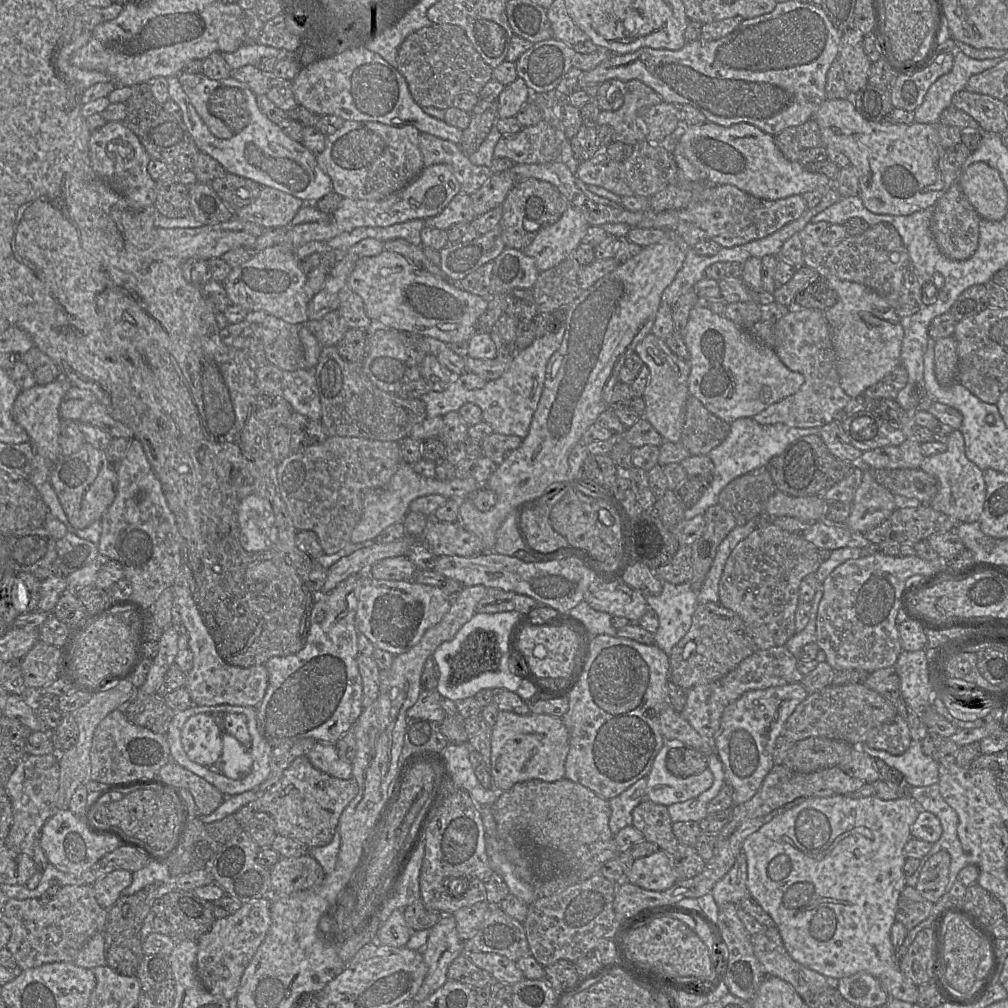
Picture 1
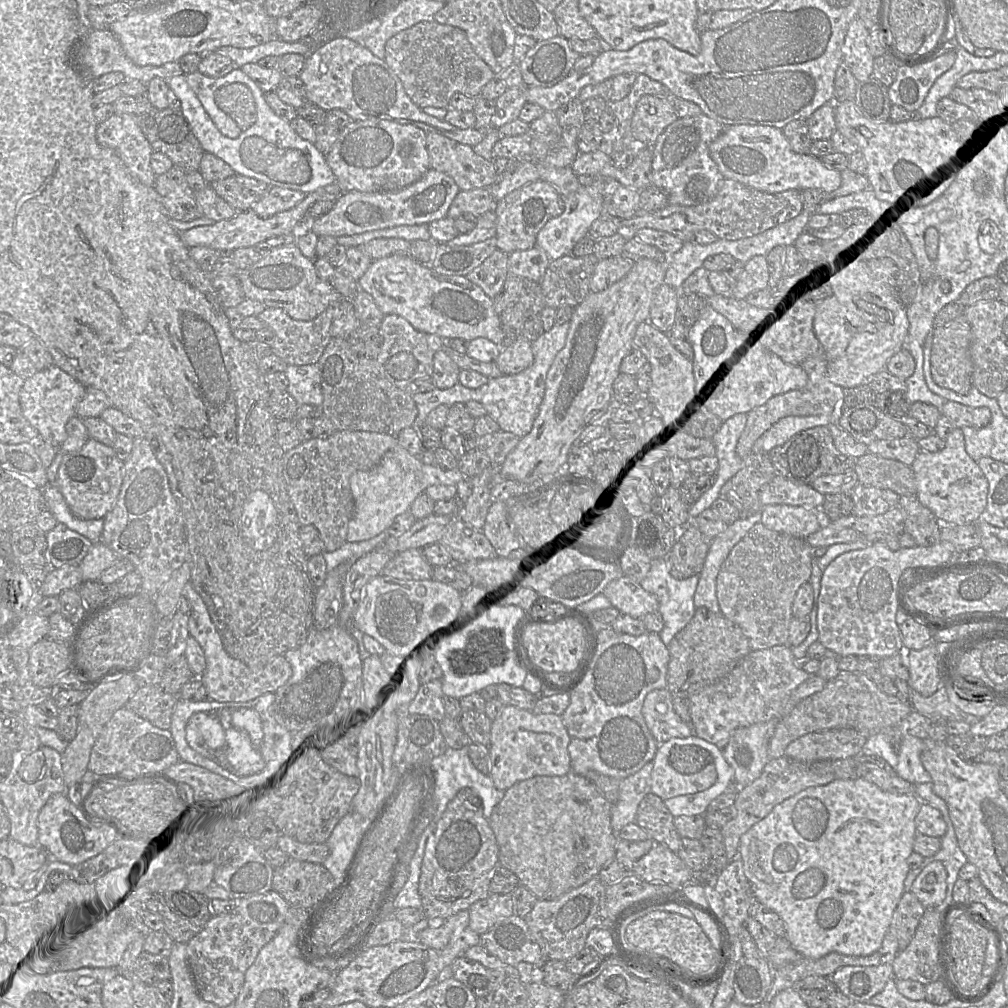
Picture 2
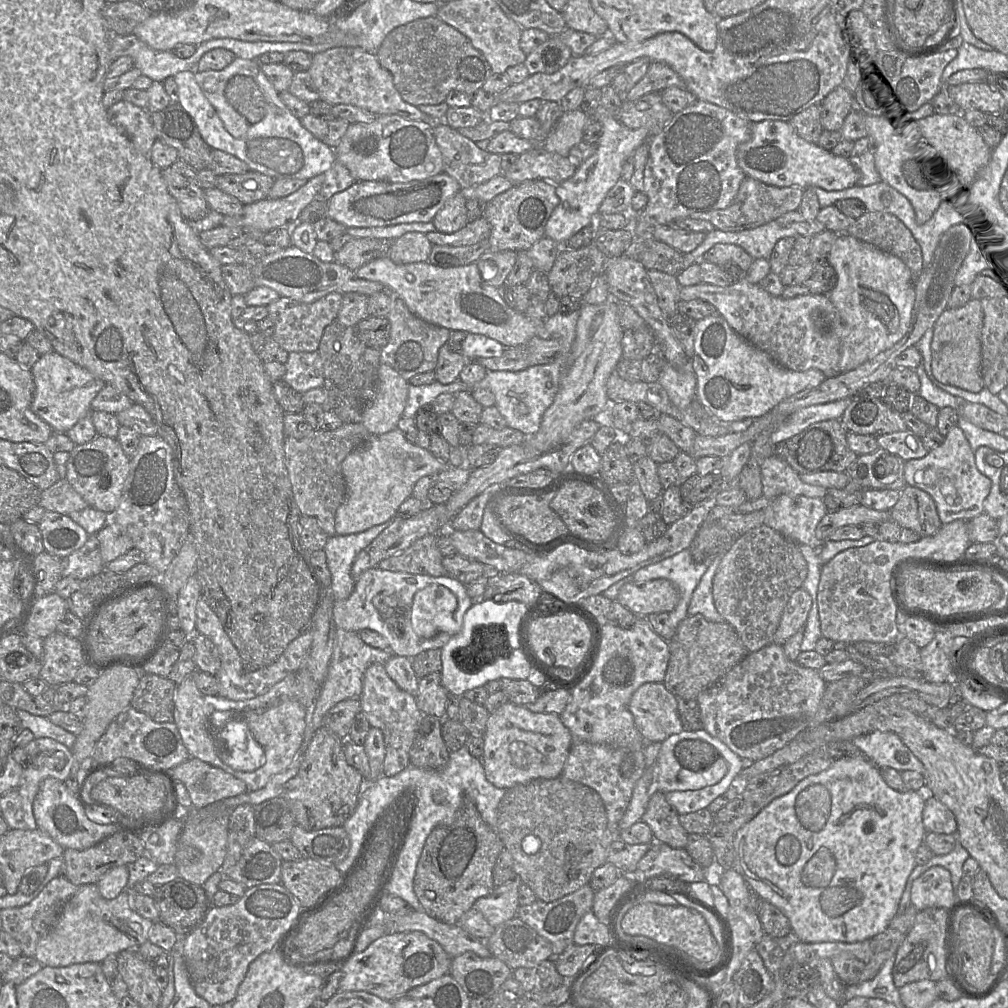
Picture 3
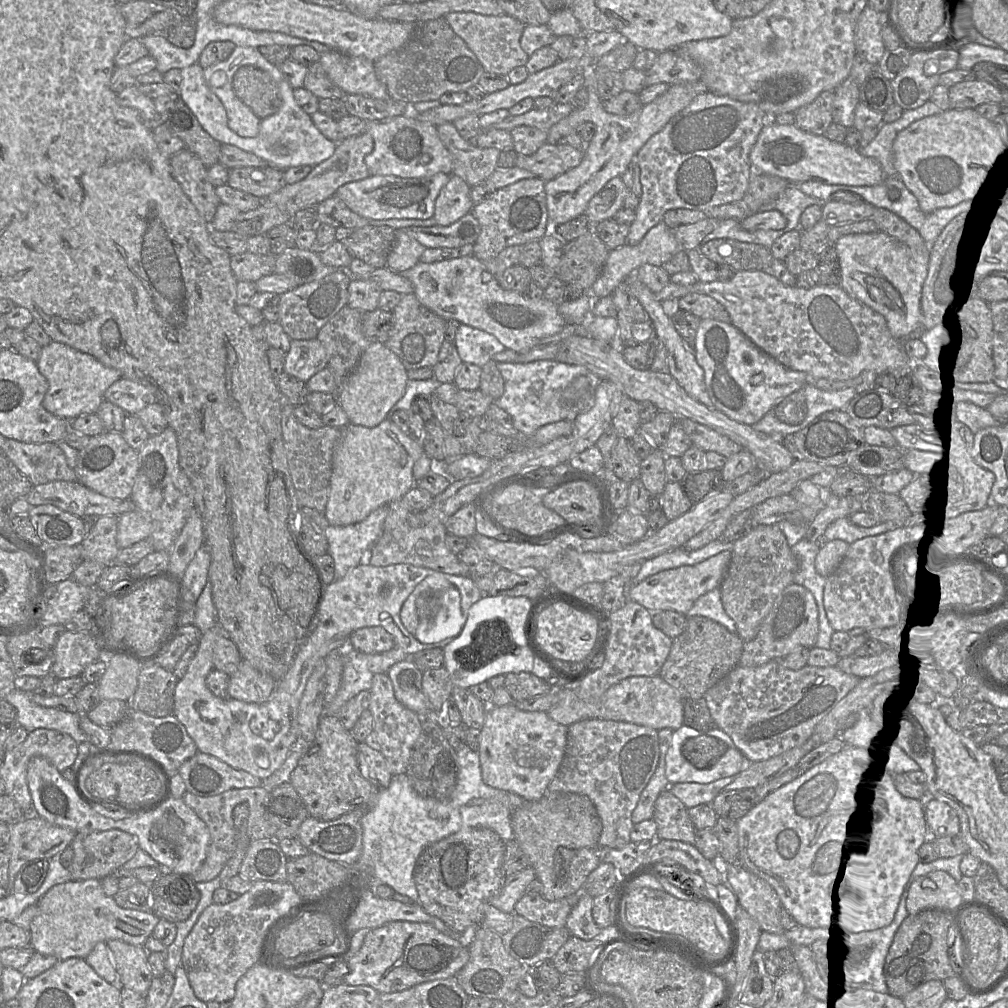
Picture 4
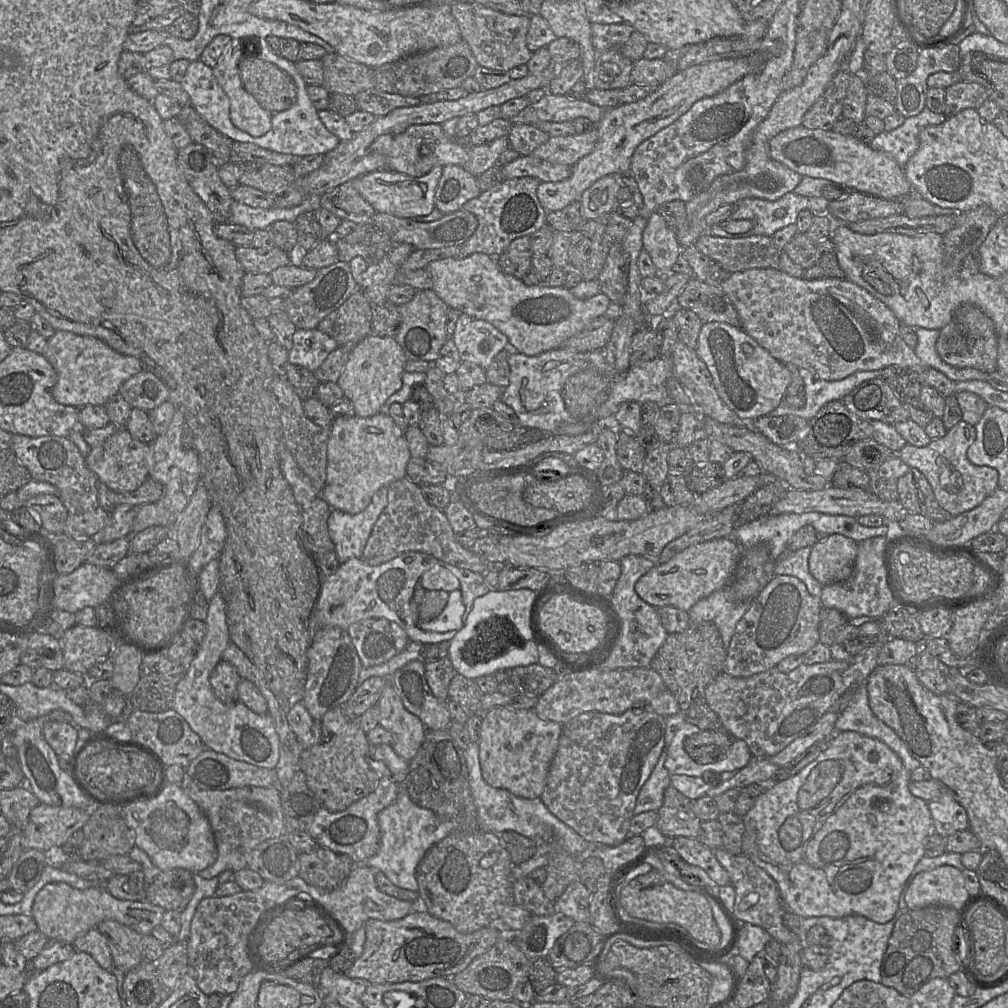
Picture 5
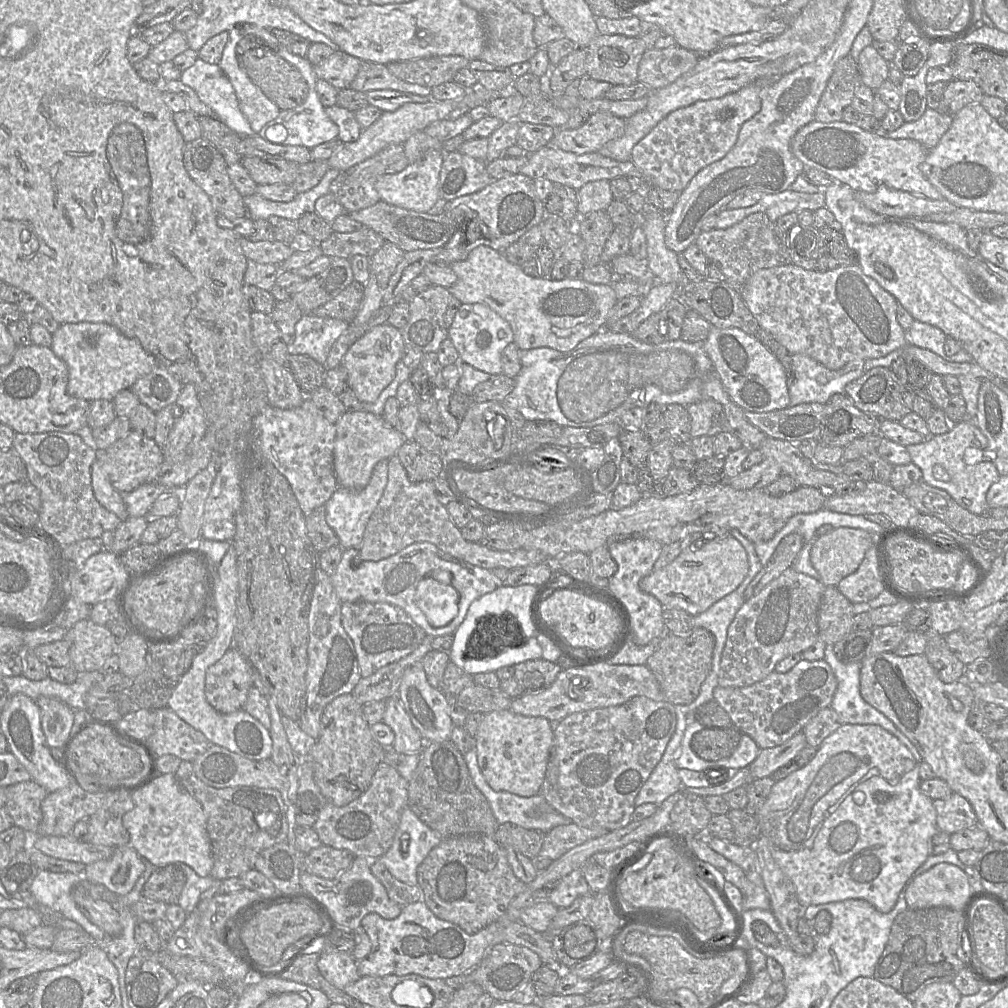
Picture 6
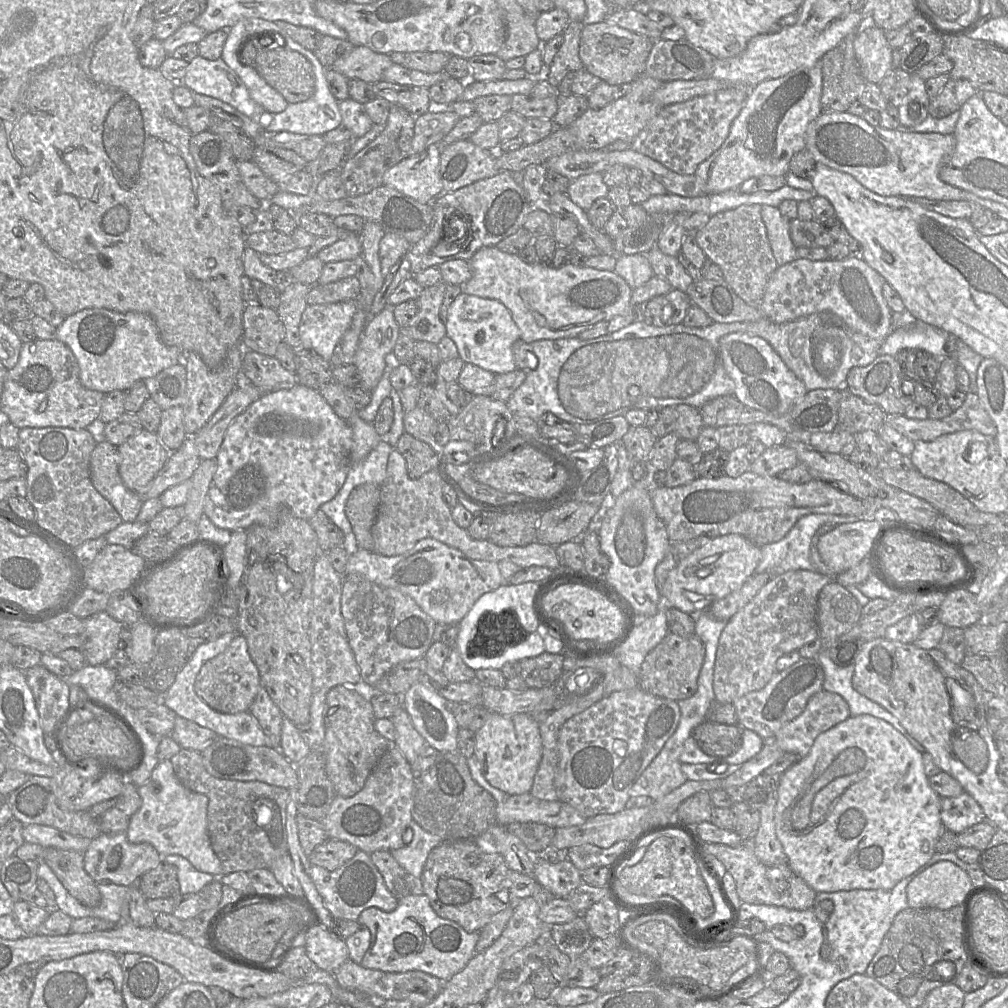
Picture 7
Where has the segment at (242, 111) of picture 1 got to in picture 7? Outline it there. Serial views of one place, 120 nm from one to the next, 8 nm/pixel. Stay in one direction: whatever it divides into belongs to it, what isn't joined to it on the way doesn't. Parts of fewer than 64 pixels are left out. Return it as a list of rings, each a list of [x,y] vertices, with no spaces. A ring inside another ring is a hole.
[[[247,41],[244,44],[243,53],[244,65],[252,66],[258,74],[276,91],[278,91],[289,104],[299,103],[310,99],[316,91],[316,77],[313,71],[313,66],[309,60],[303,56],[301,53],[291,50],[290,48],[282,47],[282,45],[277,45],[276,48],[262,48],[262,47],[245,47]]]

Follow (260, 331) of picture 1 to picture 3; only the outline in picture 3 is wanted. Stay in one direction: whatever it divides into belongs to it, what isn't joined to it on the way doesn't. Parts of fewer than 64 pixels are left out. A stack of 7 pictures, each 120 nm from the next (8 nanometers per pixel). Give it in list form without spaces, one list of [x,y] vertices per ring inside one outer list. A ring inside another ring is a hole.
[[[337,292],[312,303],[302,303],[287,297],[278,298],[267,306],[268,316],[275,323],[272,338],[288,353],[317,351],[325,328],[337,318],[342,300],[343,295]]]

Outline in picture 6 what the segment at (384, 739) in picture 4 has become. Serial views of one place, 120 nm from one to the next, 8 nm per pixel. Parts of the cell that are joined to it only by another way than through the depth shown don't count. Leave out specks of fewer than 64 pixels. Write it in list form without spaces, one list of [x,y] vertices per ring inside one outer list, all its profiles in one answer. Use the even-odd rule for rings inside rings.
[[[397,695],[386,700],[383,722],[394,733],[395,738],[392,748],[396,752],[401,754],[417,754],[421,752],[425,746],[425,740],[412,724]]]

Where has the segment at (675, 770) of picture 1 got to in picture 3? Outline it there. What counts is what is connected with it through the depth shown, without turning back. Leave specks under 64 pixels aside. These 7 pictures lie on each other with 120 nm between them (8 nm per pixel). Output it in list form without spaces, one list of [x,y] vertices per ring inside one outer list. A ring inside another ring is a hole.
[[[699,739],[680,741],[675,746],[674,753],[682,766],[693,772],[707,771],[722,757],[714,746]]]

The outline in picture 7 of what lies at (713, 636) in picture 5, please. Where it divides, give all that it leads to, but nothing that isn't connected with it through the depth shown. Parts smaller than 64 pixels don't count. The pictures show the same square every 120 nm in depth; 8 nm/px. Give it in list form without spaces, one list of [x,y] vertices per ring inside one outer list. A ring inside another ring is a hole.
[[[669,632],[643,661],[639,671],[638,688],[654,696],[673,701],[690,698],[697,690],[704,658],[705,645],[697,635],[680,637]]]

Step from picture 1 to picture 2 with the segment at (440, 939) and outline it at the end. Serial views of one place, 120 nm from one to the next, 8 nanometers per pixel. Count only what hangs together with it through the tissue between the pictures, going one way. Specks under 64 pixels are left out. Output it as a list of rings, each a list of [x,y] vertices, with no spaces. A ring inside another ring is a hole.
[[[462,910],[444,920],[444,925],[450,930],[450,940],[447,946],[438,951],[440,978],[445,976],[456,958],[464,956],[464,952],[479,944],[480,935],[469,927],[469,911]]]

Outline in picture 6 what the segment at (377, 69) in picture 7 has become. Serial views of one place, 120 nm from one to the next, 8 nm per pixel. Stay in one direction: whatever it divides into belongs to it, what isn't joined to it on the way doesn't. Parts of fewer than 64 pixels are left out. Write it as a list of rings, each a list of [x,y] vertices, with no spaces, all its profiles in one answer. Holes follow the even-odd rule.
[[[341,50],[313,65],[318,79],[323,79],[340,90],[350,86],[356,77],[363,60]]]

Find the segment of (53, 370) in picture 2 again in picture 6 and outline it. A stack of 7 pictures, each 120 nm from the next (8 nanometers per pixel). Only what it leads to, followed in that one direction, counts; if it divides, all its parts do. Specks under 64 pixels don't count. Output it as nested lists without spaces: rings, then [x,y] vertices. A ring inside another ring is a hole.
[[[78,322],[61,324],[52,334],[52,351],[62,359],[68,368],[67,393],[86,401],[109,400],[122,390],[130,389],[140,378],[154,370],[158,363],[154,356],[147,353],[137,339],[124,336],[113,326],[106,323]]]

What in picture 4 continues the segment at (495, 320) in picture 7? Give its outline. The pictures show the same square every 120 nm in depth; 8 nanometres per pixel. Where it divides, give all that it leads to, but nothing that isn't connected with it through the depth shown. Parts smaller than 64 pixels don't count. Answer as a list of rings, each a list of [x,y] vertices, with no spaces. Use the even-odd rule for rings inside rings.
[[[465,324],[459,325],[454,345],[462,362],[481,368],[491,360],[493,355],[506,349],[492,334]]]

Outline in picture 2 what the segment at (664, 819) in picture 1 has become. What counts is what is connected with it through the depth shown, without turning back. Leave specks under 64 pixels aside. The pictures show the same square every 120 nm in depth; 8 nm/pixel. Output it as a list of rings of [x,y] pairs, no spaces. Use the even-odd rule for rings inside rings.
[[[649,793],[638,806],[636,824],[646,831],[651,840],[677,853],[682,837],[675,828],[674,818],[663,799]]]

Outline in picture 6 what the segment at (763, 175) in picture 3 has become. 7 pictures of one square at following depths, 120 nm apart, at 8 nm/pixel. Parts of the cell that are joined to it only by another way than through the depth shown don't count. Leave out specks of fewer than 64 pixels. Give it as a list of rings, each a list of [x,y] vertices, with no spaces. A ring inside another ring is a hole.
[[[842,120],[829,123],[812,121],[796,133],[790,146],[804,167],[820,170],[854,191],[873,193],[880,186],[887,186],[915,196],[944,199],[921,171],[928,150],[916,140],[886,138]]]

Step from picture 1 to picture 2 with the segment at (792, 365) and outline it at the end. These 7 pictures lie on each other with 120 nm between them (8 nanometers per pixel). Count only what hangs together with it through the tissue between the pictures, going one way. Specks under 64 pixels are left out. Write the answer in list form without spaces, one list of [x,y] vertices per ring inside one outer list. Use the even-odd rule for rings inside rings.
[[[825,354],[814,358],[808,358],[800,367],[808,375],[808,382],[804,388],[775,396],[765,405],[747,414],[747,424],[736,448],[737,454],[742,460],[750,457],[754,443],[779,420],[791,416],[807,417],[832,415],[836,406],[843,403],[845,390],[829,381],[827,377],[827,359]]]

